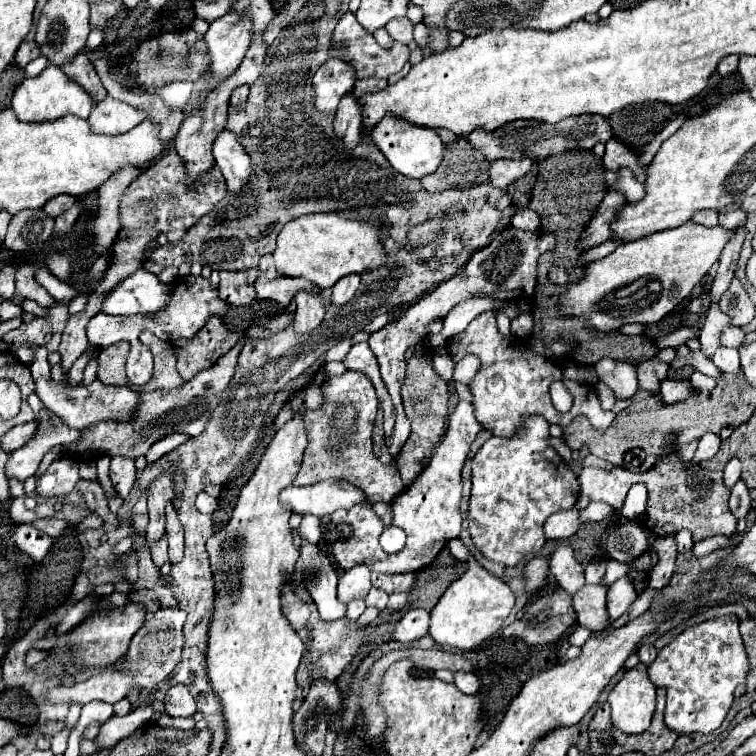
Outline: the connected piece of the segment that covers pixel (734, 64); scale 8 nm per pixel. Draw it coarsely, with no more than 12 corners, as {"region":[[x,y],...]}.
{"region":[[726,56],[718,74],[730,76],[738,70],[738,56]]}

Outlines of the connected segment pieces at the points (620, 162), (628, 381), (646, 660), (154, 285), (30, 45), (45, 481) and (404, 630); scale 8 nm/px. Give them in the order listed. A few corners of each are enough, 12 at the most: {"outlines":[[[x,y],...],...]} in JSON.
{"outlines":[[[616,138],[606,142],[602,162],[608,170],[626,166],[644,182],[636,154]],[[600,360],[598,378],[618,400],[638,392],[634,366]],[[648,644],[637,651],[640,662],[649,666],[655,660],[657,649]],[[140,268],[110,294],[106,314],[154,314],[172,284]],[[22,42],[16,52],[16,66],[24,68],[40,56],[36,42]],[[58,458],[38,478],[36,494],[66,496],[80,480],[78,462]],[[412,608],[394,624],[392,640],[408,644],[426,636],[430,612]]]}

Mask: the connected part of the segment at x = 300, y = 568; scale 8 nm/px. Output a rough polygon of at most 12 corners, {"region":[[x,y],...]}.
{"region":[[300,542],[300,558],[288,584],[304,586],[320,618],[346,616],[336,598],[338,574],[312,542]]}

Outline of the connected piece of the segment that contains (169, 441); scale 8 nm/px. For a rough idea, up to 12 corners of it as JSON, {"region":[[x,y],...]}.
{"region":[[170,434],[148,450],[146,460],[156,462],[166,452],[188,440],[186,434]]}

